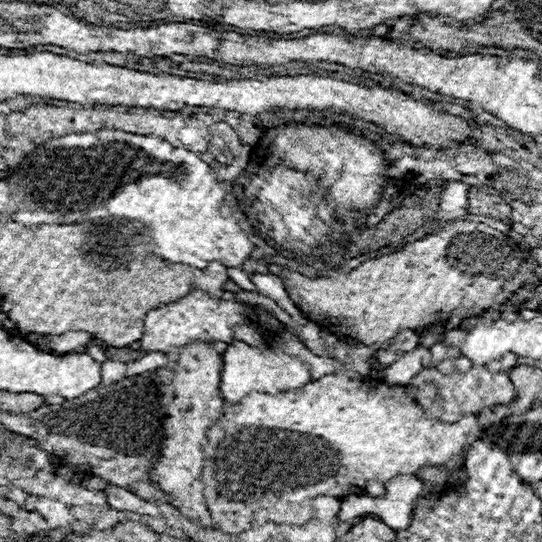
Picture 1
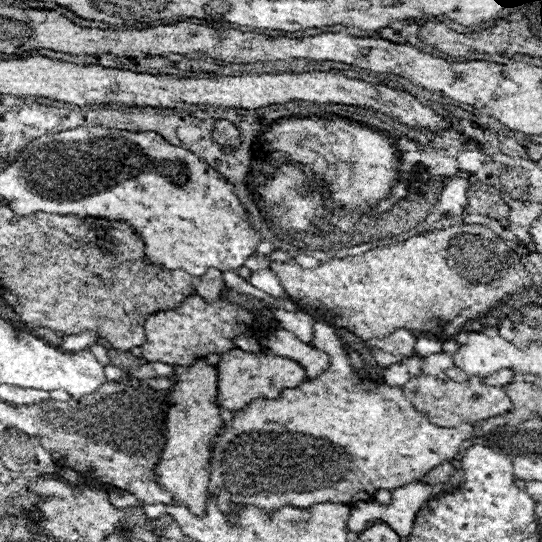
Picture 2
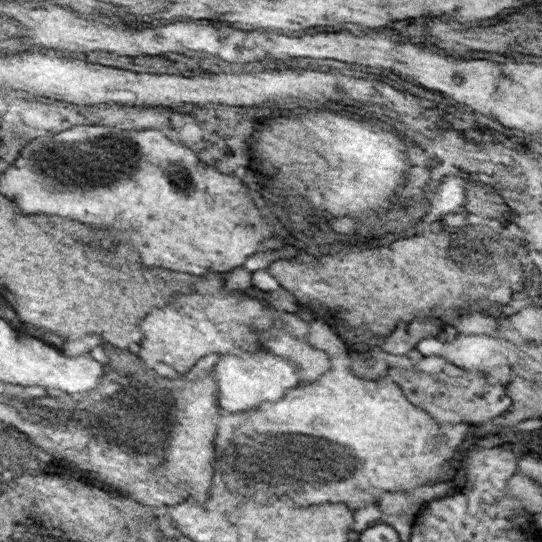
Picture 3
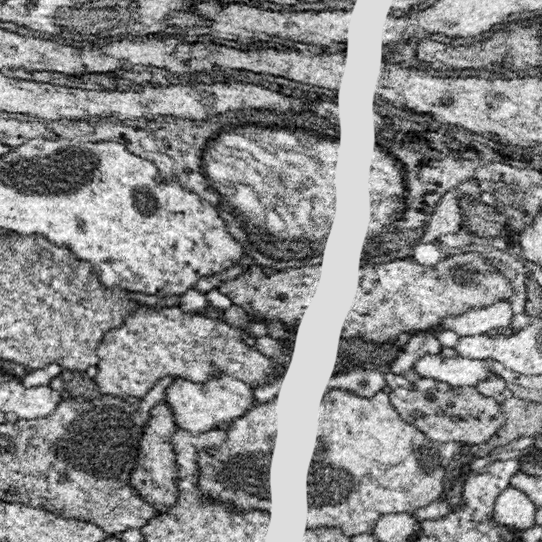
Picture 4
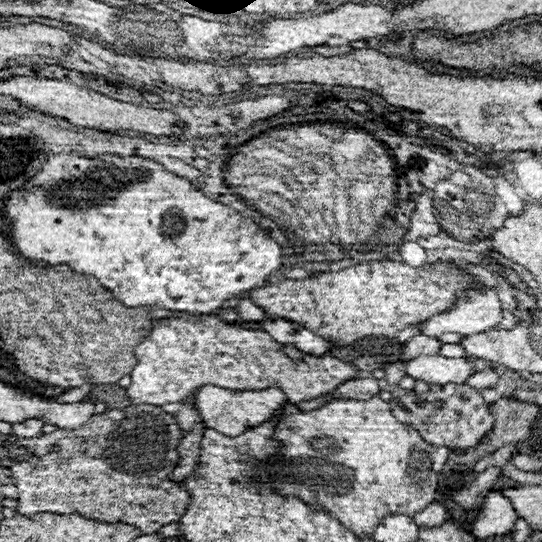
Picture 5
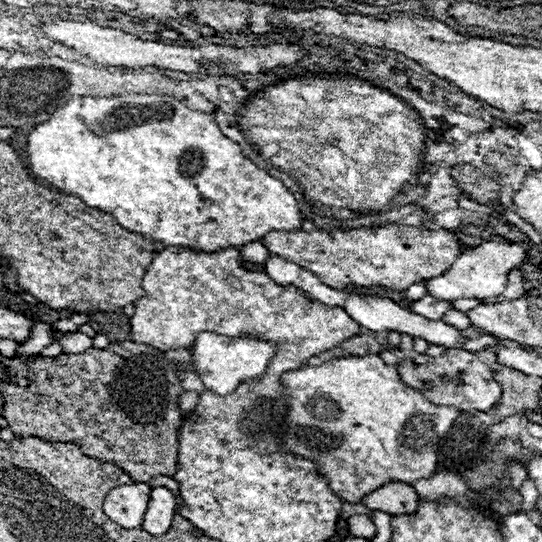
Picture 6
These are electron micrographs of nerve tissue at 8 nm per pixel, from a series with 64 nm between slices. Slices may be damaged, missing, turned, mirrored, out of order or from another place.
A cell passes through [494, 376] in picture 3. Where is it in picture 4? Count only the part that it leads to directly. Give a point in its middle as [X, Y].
[493, 386]

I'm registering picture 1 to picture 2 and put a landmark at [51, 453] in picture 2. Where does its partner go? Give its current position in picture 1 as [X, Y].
[46, 454]

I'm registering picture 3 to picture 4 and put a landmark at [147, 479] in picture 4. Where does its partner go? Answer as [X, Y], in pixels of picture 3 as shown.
[185, 457]

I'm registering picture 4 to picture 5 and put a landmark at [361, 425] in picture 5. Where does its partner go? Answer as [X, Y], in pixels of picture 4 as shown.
[361, 423]

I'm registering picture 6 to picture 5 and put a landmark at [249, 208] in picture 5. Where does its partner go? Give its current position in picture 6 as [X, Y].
[265, 160]

